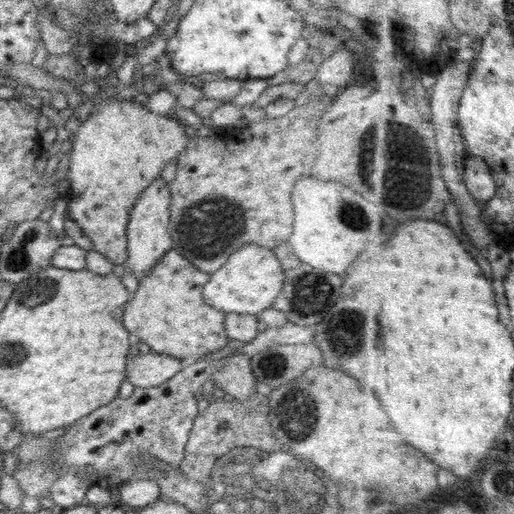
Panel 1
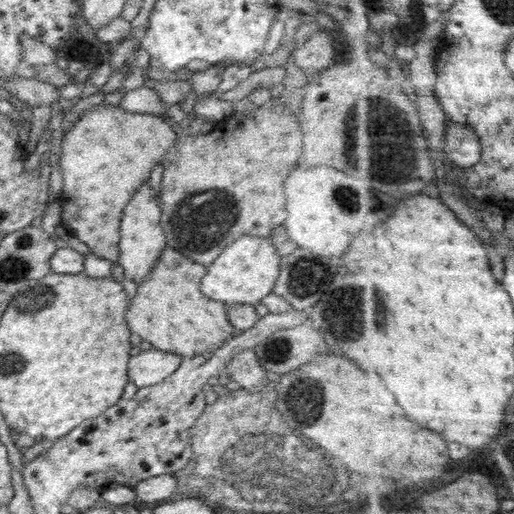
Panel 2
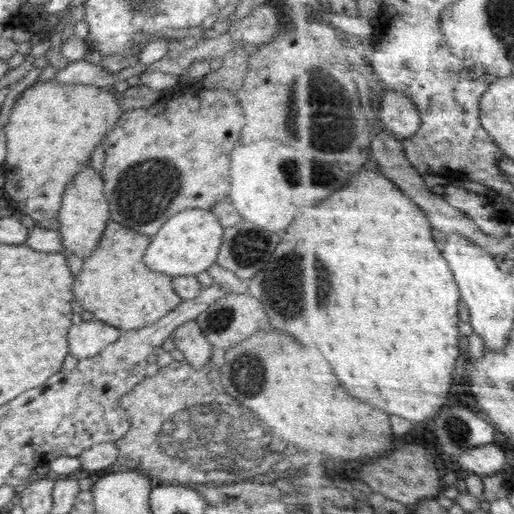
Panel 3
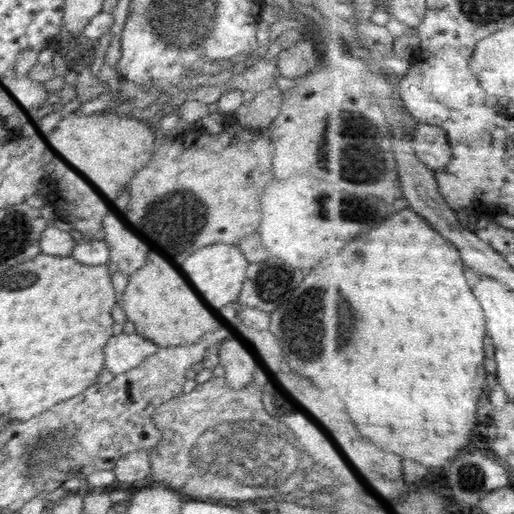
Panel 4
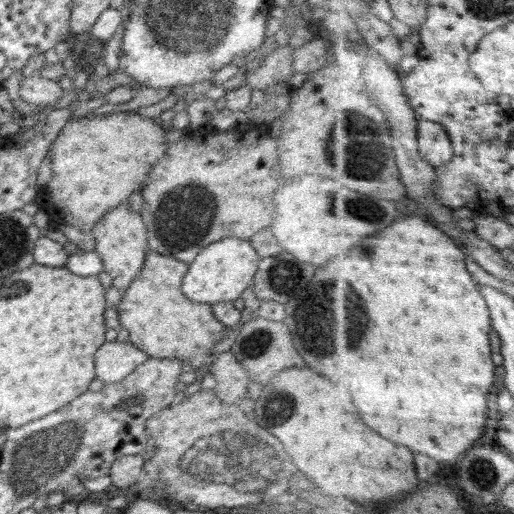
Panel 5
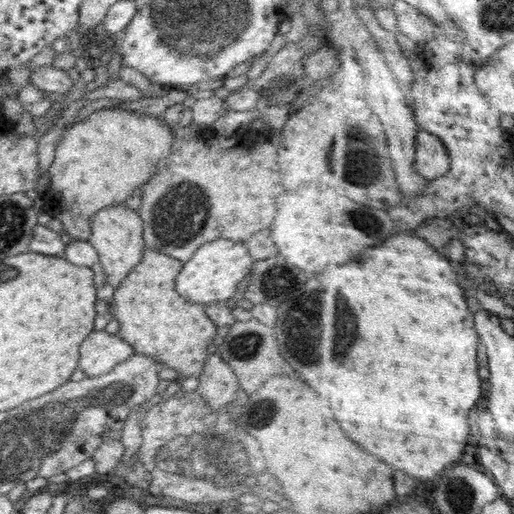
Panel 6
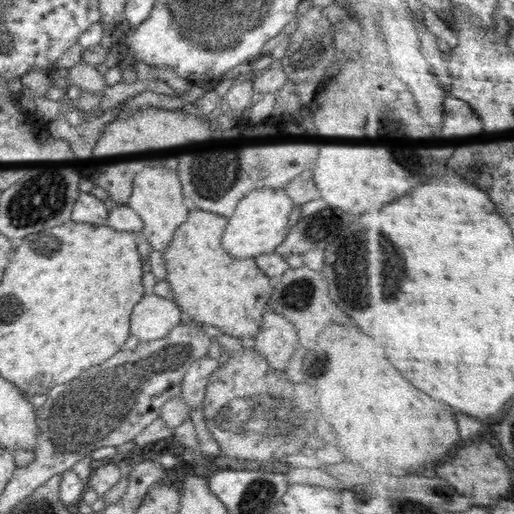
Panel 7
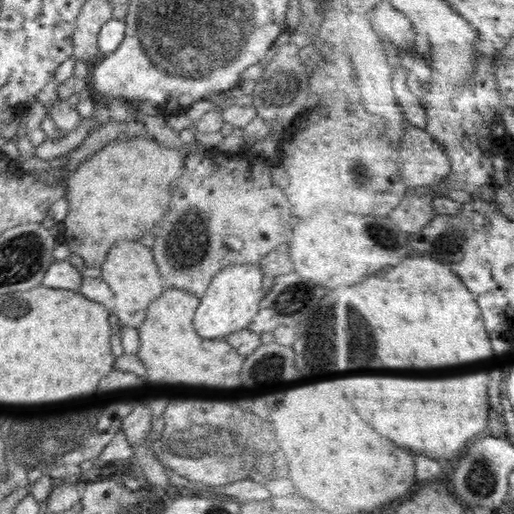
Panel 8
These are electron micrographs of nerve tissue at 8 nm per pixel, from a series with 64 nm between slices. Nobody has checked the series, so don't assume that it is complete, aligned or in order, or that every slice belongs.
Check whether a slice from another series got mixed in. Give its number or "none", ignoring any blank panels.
none

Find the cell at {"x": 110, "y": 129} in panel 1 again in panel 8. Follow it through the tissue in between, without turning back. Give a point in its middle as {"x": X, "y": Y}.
{"x": 119, "y": 193}

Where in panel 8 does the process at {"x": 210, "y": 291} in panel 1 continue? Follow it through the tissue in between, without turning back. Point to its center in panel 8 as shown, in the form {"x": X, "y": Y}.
{"x": 232, "y": 302}

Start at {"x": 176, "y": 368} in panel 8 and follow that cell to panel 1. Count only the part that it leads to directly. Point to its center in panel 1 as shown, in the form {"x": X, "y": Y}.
{"x": 168, "y": 312}

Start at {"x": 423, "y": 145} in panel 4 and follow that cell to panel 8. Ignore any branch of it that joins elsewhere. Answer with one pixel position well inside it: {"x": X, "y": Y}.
{"x": 425, "y": 162}

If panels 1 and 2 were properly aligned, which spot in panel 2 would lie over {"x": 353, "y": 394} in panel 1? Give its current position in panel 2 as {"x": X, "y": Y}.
{"x": 357, "y": 372}

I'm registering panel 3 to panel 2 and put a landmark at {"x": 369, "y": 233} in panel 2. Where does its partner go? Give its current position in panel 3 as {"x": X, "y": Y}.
{"x": 309, "y": 202}

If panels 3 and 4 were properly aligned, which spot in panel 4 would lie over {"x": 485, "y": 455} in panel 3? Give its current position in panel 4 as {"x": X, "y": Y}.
{"x": 499, "y": 498}

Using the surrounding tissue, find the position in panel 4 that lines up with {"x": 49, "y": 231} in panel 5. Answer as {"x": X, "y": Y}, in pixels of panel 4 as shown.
{"x": 58, "y": 223}

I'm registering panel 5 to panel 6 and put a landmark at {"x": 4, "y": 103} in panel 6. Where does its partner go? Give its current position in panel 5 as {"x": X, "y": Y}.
{"x": 2, "y": 120}

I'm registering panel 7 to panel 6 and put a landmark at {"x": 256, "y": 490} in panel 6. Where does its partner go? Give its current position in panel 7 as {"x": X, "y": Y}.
{"x": 321, "y": 443}

